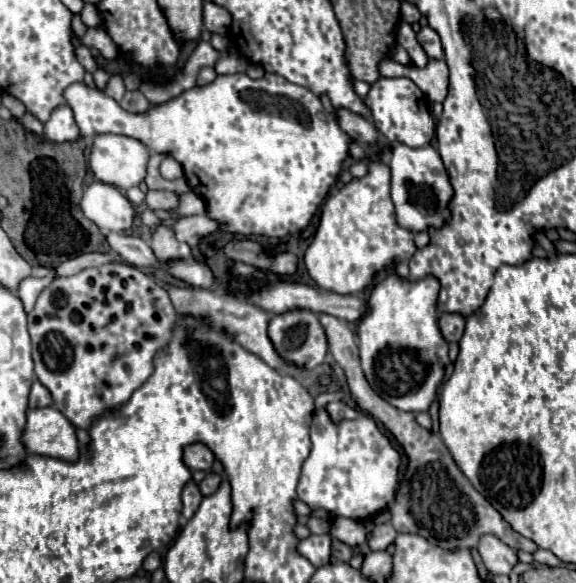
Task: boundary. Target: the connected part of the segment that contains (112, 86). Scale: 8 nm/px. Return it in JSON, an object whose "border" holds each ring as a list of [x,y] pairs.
{"border":[[[119,73],[111,75],[109,81],[107,81],[107,87],[103,89],[103,93],[109,95],[109,97],[113,97],[115,101],[121,101],[121,97],[125,95],[125,83],[123,83],[123,77],[121,77]]]}

